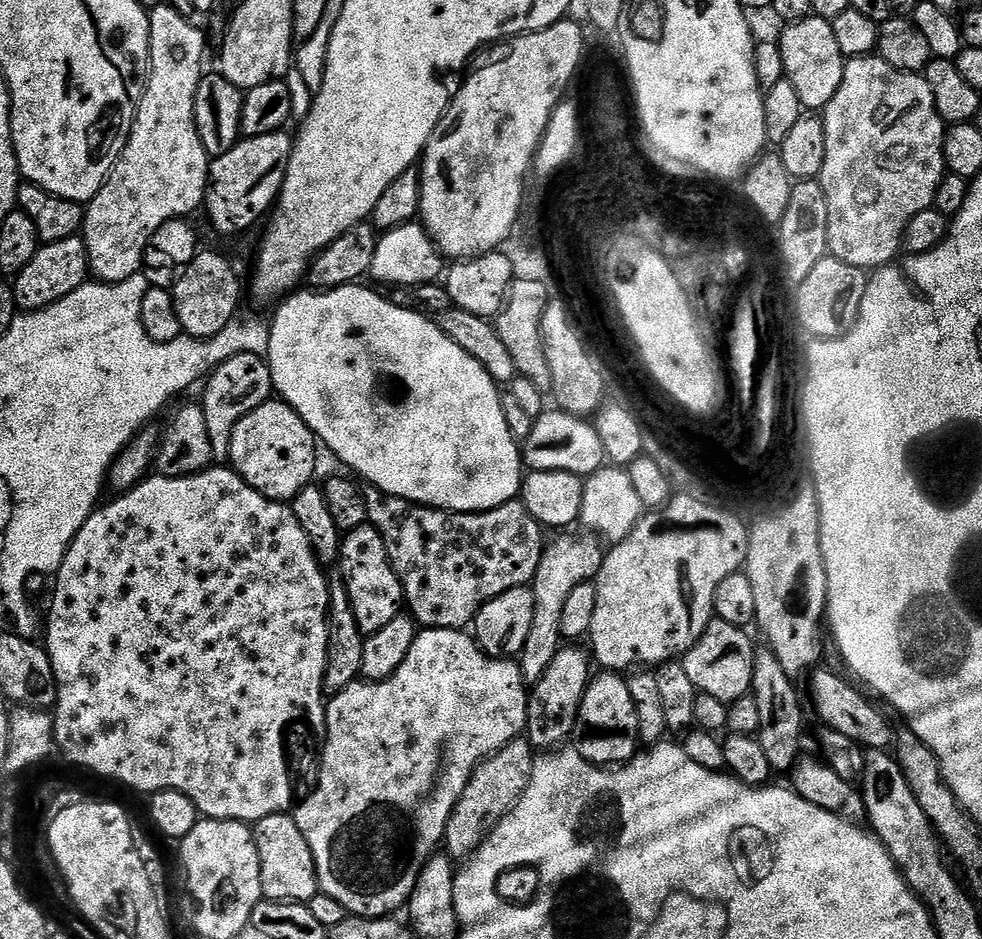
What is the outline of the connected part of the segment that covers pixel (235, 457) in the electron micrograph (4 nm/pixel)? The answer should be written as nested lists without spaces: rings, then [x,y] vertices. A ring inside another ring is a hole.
[[[270,398],[264,404],[259,404],[254,410],[247,412],[234,426],[228,456],[231,467],[251,488],[258,490],[269,500],[288,502],[293,496],[297,496],[305,485],[313,483],[312,475],[316,472],[316,448],[318,449],[316,435],[312,433],[310,426],[306,426],[304,419],[283,400]]]

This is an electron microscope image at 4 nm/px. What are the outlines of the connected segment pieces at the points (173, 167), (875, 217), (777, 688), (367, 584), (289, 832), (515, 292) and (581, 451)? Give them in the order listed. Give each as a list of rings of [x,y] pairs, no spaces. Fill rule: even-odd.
[[[157,3],[156,7],[148,13],[150,22],[150,46],[148,47],[148,71],[146,73],[146,83],[143,85],[144,93],[139,93],[138,103],[136,106],[136,117],[132,119],[132,129],[129,130],[127,137],[115,157],[112,169],[108,172],[104,185],[94,194],[94,198],[89,200],[84,210],[84,226],[82,235],[84,245],[88,251],[88,267],[91,275],[100,282],[115,282],[125,280],[128,276],[141,271],[144,263],[144,252],[147,250],[148,243],[151,240],[151,233],[158,230],[163,223],[176,217],[188,218],[197,207],[198,209],[204,203],[204,194],[208,191],[208,170],[210,167],[210,157],[208,151],[202,146],[202,138],[198,138],[198,126],[194,118],[194,98],[198,90],[204,68],[204,36],[175,8],[172,4]]]
[[[878,54],[853,56],[844,61],[842,80],[838,90],[830,98],[830,102],[822,109],[822,119],[826,136],[826,152],[818,179],[824,191],[826,210],[828,211],[828,251],[842,262],[846,262],[858,270],[882,268],[897,259],[896,251],[901,251],[904,231],[908,228],[909,221],[914,219],[922,210],[933,207],[936,191],[940,188],[940,183],[946,175],[944,166],[946,125],[934,106],[934,94],[930,94],[930,86],[925,82],[923,75],[898,70],[894,66],[890,66]]]
[[[766,646],[759,647],[755,656],[750,695],[755,699],[758,707],[757,740],[765,751],[773,771],[777,773],[791,771],[801,751],[799,748],[802,734],[802,710],[793,684],[795,684],[793,679],[786,674],[772,650]]]
[[[366,523],[354,530],[343,533],[340,542],[339,568],[341,572],[339,572],[339,575],[342,577],[348,591],[350,606],[354,610],[354,618],[358,622],[361,632],[365,634],[377,632],[382,626],[386,626],[386,622],[390,622],[395,616],[401,615],[402,605],[405,603],[404,587],[386,554],[386,542],[382,540],[382,534],[378,532],[373,524]]]
[[[279,812],[255,821],[252,837],[258,846],[262,890],[267,899],[307,902],[316,896],[318,885],[314,854],[302,834],[302,830],[298,830],[295,815]]]
[[[513,279],[508,288],[507,299],[494,323],[502,342],[506,342],[506,350],[510,350],[514,358],[514,366],[519,375],[530,378],[534,386],[545,394],[551,393],[552,379],[550,378],[550,362],[546,362],[546,350],[542,342],[542,314],[548,305],[549,285],[533,279]]]
[[[545,410],[541,416],[533,419],[530,434],[522,442],[523,463],[532,470],[558,470],[559,472],[569,472],[581,478],[590,477],[600,468],[605,467],[606,457],[602,446],[602,438],[598,438],[598,430],[595,423],[579,416],[574,416],[571,412],[555,411]]]

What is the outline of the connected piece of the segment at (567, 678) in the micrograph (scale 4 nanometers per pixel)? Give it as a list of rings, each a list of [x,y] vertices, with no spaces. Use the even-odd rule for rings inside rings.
[[[562,646],[554,654],[554,658],[546,670],[542,674],[542,678],[538,678],[538,682],[531,685],[530,695],[528,697],[528,727],[526,729],[526,737],[533,744],[534,747],[540,748],[536,750],[552,750],[560,744],[564,739],[573,735],[576,727],[576,715],[582,706],[582,698],[584,691],[588,688],[590,679],[590,671],[588,672],[588,660],[590,664],[590,656],[587,651],[584,652],[580,646]]]

